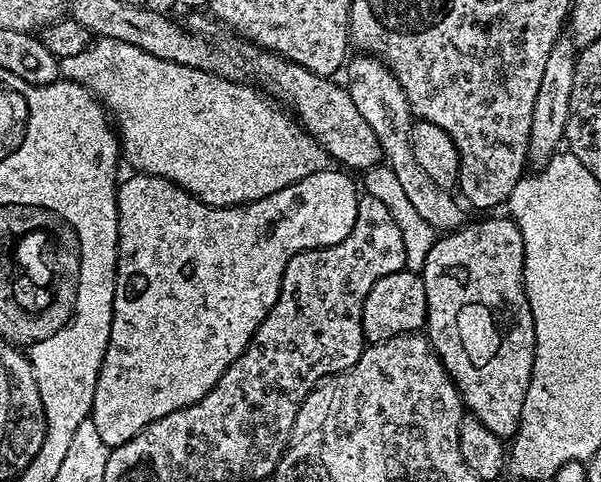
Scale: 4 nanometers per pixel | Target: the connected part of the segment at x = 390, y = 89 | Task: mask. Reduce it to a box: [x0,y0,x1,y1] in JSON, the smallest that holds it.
[344,53,414,149]

